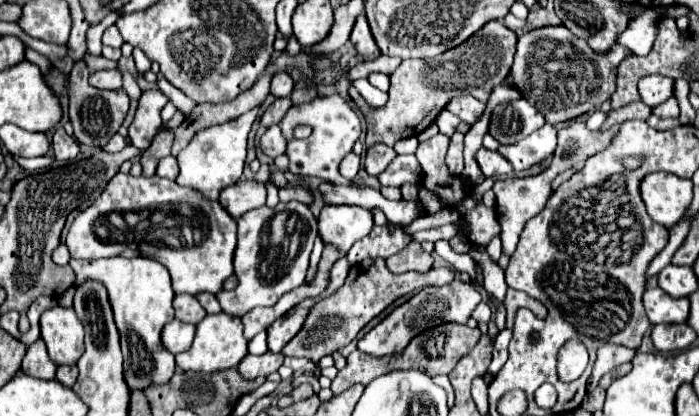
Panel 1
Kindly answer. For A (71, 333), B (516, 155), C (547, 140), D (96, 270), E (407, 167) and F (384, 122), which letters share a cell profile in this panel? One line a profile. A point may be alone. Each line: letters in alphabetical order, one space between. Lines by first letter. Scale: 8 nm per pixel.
A
B C
D
E
F

